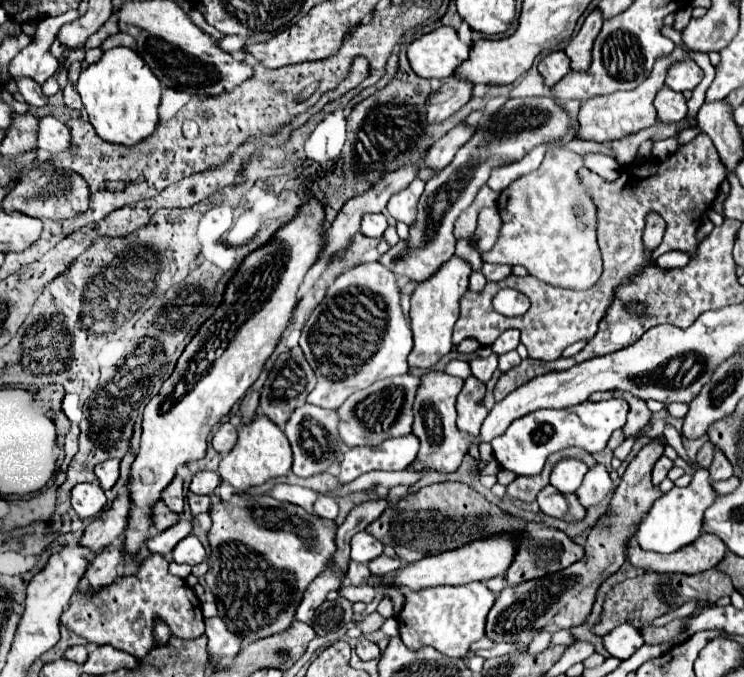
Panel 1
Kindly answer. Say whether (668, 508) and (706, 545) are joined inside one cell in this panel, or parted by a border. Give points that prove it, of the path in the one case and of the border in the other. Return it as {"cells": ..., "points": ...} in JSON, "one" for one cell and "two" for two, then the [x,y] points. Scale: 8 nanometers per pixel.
{"cells":"two","points":[[632,541],[641,546],[641,548],[670,554],[698,540],[702,532]]}

